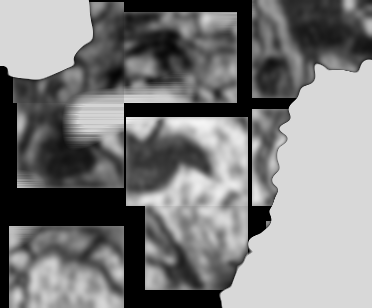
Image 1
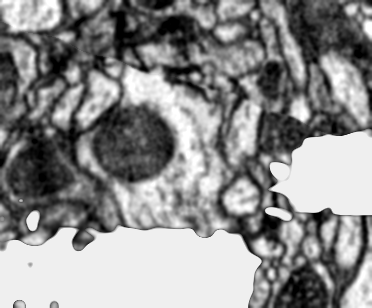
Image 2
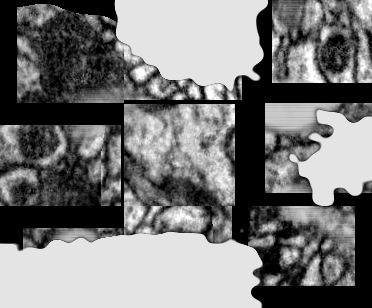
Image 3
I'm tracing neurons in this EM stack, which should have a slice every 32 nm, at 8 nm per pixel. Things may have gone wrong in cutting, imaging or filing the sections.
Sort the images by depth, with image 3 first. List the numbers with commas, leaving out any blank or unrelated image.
3, 1, 2

